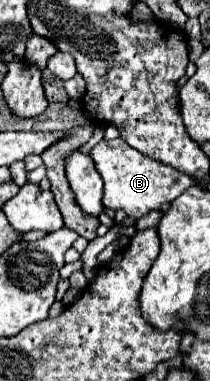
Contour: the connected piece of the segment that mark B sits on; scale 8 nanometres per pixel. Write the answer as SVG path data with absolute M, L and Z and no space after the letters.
M104 139L100 141L92 151L90 157L96 163L98 173L104 179L104 207L112 211L126 211L126 215L140 219L142 215L160 209L164 203L172 203L180 193L184 193L194 181L180 173L178 169L172 169L172 165L164 165L160 161L152 161L144 157L140 151L132 149L128 143L118 139Z

